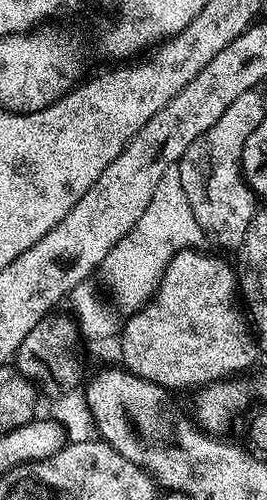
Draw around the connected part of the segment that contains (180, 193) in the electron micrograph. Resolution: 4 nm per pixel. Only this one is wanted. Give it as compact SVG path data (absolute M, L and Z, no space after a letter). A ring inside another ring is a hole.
M178 166L165 169L161 181L157 181L157 189L153 189L153 201L149 201L145 213L141 213L137 225L133 225L133 229L129 229L129 233L109 249L103 262L101 276L111 290L116 309L131 315L143 308L155 296L159 283L168 274L171 258L186 247L204 242L204 239L203 230L193 217L193 209L189 209L189 197L185 197Z

